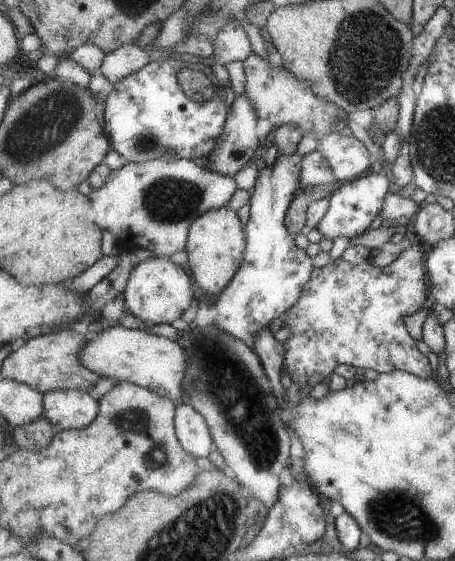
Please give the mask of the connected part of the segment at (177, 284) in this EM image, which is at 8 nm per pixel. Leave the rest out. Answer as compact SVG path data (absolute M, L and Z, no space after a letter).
M155 256L141 263L131 276L125 295L128 309L147 324L167 323L174 325L194 305L194 276L191 277L185 267L177 265L169 257Z

